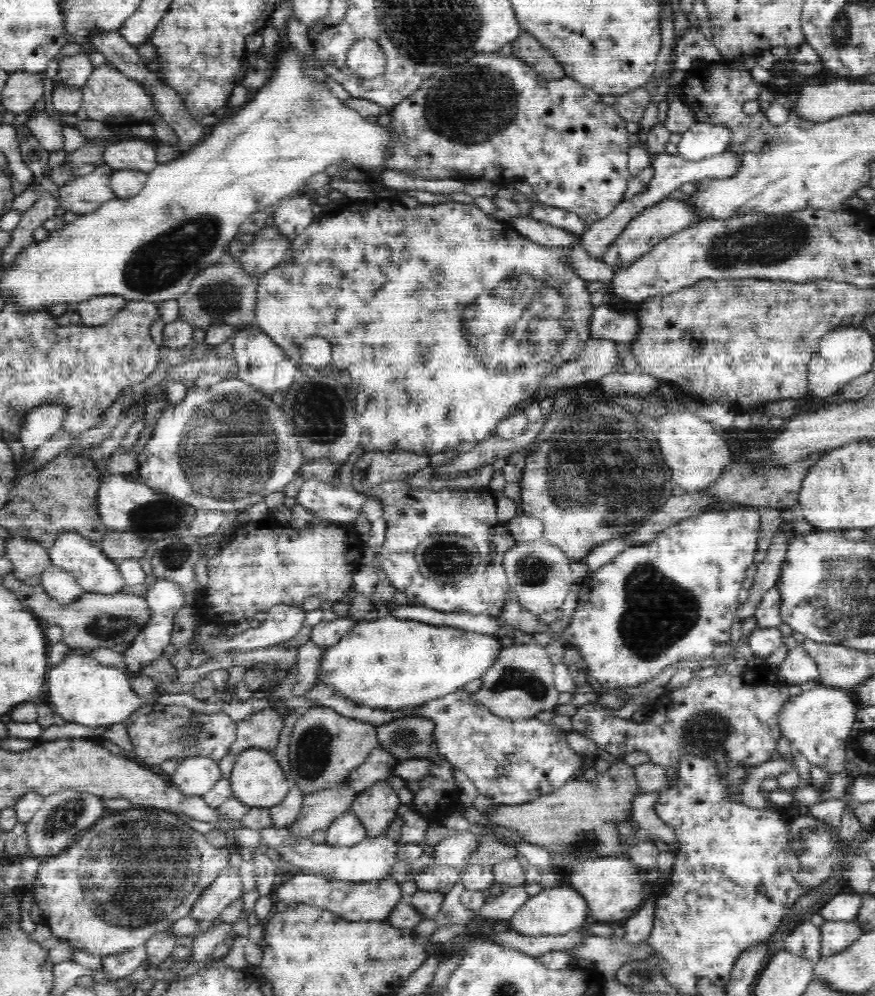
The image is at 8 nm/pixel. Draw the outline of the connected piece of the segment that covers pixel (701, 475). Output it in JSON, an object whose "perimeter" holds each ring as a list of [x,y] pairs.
{"perimeter":[[[679,409],[656,416],[656,422],[658,430],[654,432],[657,436],[659,452],[670,469],[674,485],[688,492],[704,489],[716,482],[735,462],[734,448],[726,446],[724,438],[720,436],[722,430],[696,414],[681,412]]]}

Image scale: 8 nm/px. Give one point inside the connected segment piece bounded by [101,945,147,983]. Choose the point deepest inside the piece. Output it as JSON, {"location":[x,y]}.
{"location":[117,966]}

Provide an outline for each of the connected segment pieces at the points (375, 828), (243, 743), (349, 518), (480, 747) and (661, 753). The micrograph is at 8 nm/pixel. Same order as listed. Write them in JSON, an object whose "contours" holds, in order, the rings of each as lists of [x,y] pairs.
{"contours":[[[[378,781],[372,788],[358,794],[350,812],[358,817],[366,836],[377,837],[392,824],[400,805],[398,791],[386,781]]],[[[263,708],[256,716],[237,724],[232,752],[240,754],[246,748],[256,747],[273,752],[278,744],[278,736],[284,728],[283,716],[273,708]]],[[[316,477],[304,481],[296,503],[330,522],[355,524],[368,497],[350,485],[332,485],[332,482],[324,483]]],[[[316,682],[305,698],[318,706],[336,710],[346,718],[368,722],[378,727],[404,716],[424,717],[434,722],[434,734],[438,754],[443,760],[462,770],[479,794],[492,798],[495,805],[521,805],[558,790],[564,783],[580,774],[585,766],[586,755],[570,750],[568,732],[556,730],[552,724],[544,724],[535,717],[502,719],[494,715],[485,703],[478,703],[476,697],[460,688],[416,706],[404,706],[399,710],[382,710],[358,706],[335,693],[333,688]]],[[[764,666],[756,668],[758,678],[754,682],[746,682],[741,676],[717,674],[707,678],[694,676],[688,686],[666,690],[659,693],[656,699],[656,712],[652,721],[639,724],[634,720],[622,720],[612,716],[614,708],[609,703],[602,705],[600,697],[591,703],[577,708],[576,714],[570,716],[574,731],[592,739],[602,750],[621,758],[627,754],[646,752],[652,764],[658,764],[666,770],[666,788],[674,785],[679,776],[680,758],[686,754],[697,755],[698,758],[713,760],[718,769],[718,778],[722,784],[730,787],[732,784],[742,784],[752,766],[772,760],[772,754],[777,752],[780,736],[778,714],[783,704],[790,699],[790,685],[773,676]]]]}

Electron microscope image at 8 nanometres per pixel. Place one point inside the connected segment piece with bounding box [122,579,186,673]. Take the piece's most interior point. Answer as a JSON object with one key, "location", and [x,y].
{"location":[165,598]}

